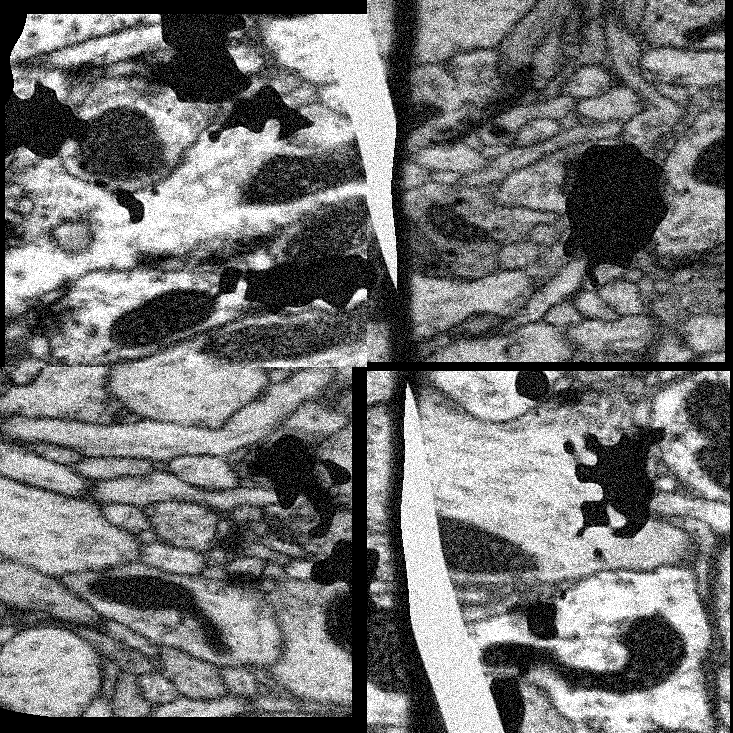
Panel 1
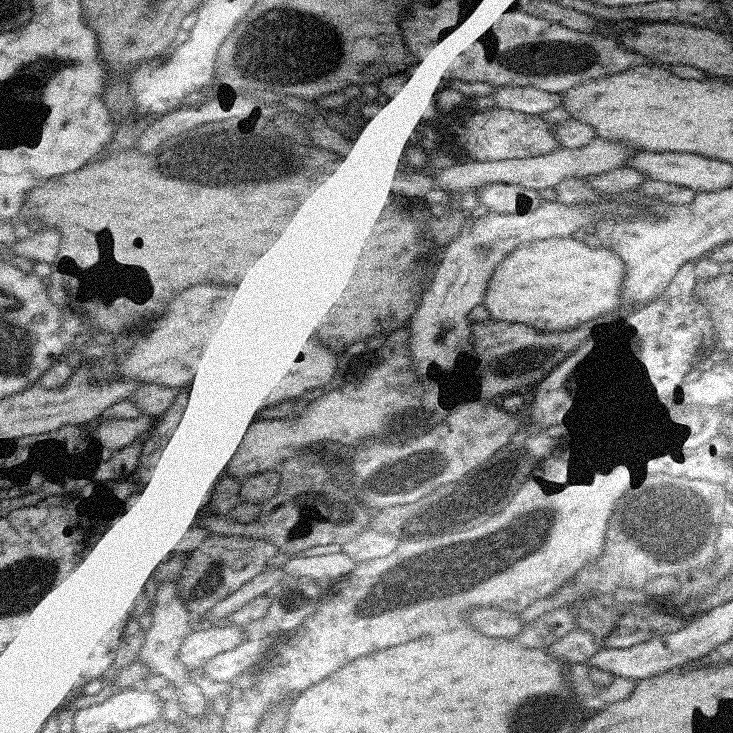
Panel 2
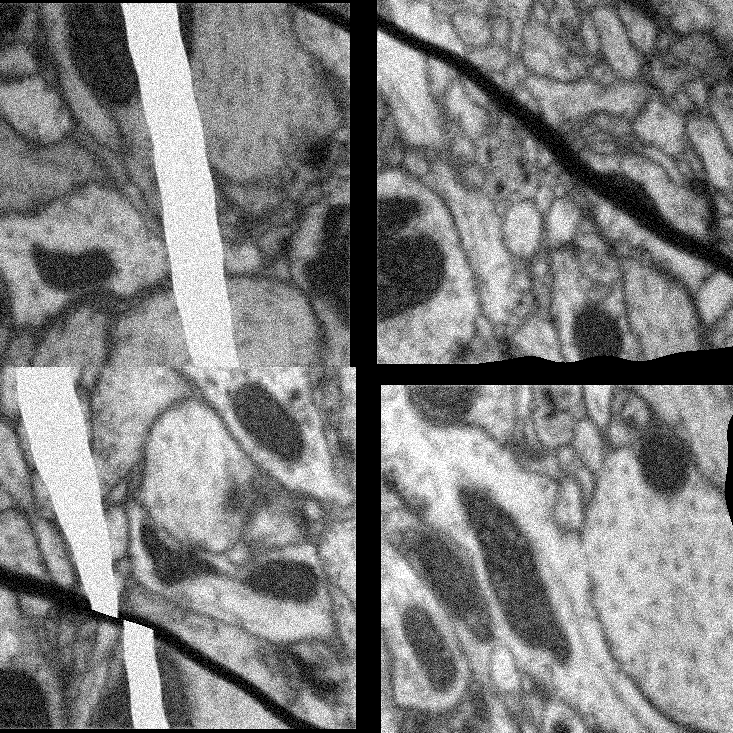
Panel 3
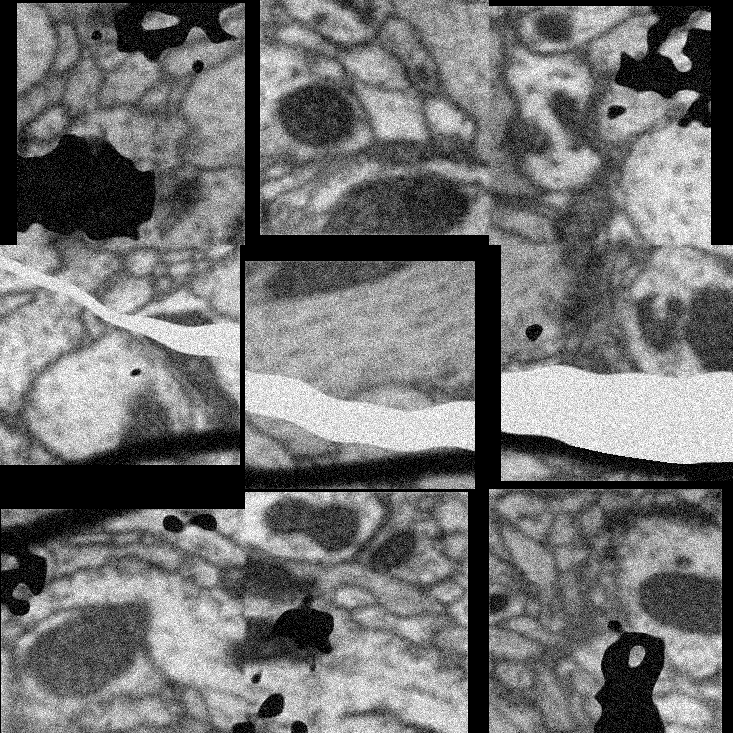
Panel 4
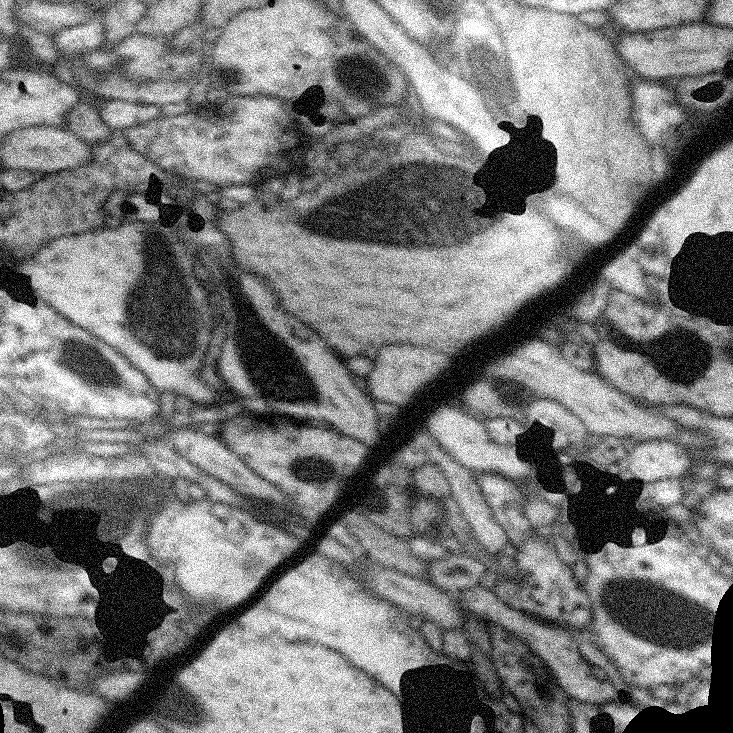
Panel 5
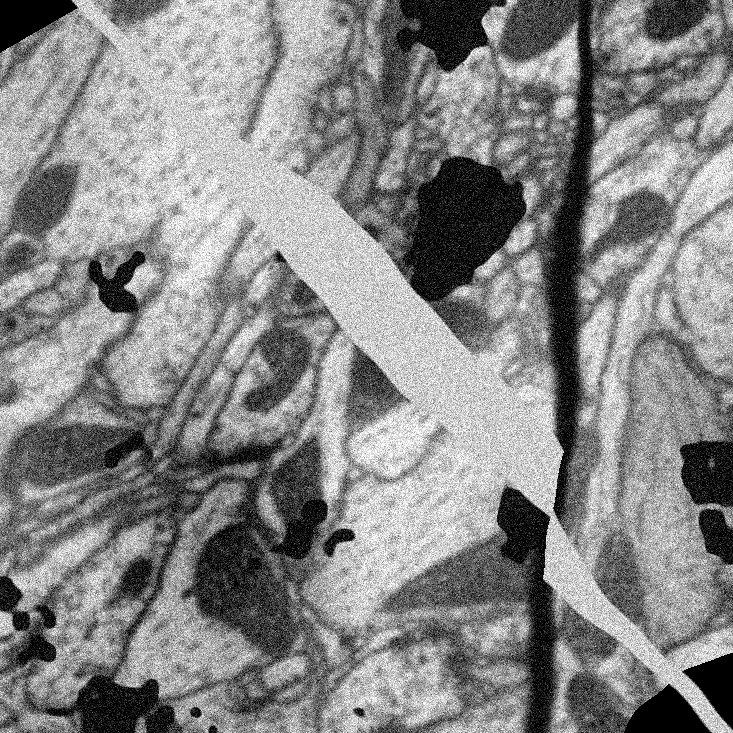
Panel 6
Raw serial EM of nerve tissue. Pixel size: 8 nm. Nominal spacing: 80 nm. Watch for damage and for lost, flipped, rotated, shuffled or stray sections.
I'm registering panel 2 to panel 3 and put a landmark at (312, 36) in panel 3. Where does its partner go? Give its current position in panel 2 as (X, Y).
(190, 305)

